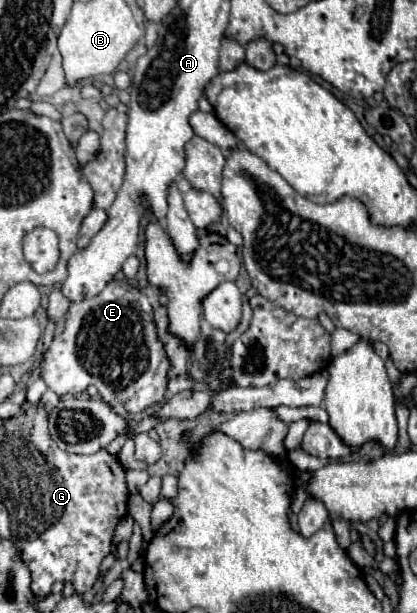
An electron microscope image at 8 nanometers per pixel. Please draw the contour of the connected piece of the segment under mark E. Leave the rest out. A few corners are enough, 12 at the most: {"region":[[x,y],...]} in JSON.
{"region":[[145,293],[71,303],[41,379],[95,385],[119,415],[165,399],[171,361]]}

